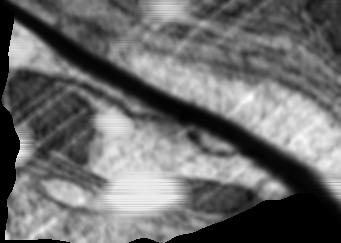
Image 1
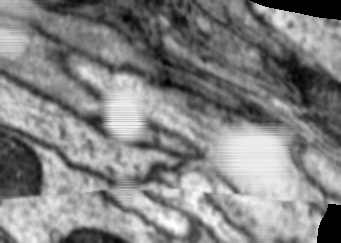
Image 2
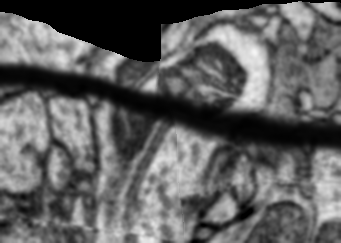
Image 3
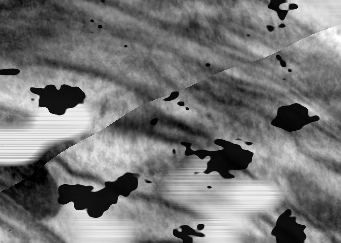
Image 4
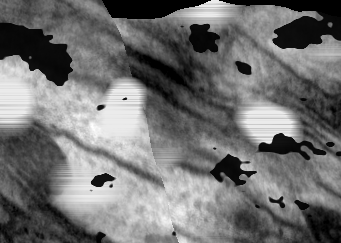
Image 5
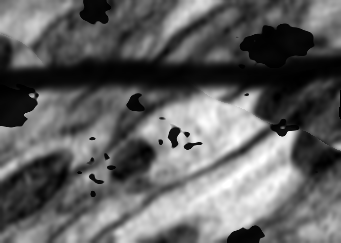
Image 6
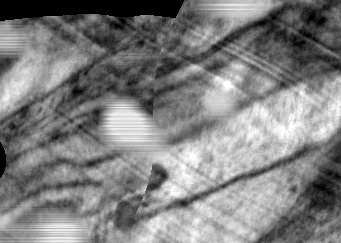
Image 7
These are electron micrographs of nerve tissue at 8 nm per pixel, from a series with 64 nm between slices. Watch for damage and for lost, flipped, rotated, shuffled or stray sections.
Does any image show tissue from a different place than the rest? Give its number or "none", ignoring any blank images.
3

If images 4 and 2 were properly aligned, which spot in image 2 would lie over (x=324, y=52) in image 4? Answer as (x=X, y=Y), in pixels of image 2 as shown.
(x=324, y=73)

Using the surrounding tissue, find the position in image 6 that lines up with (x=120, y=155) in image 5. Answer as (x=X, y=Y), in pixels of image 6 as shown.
(x=243, y=141)

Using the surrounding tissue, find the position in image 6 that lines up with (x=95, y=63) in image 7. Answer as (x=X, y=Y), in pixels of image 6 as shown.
(x=43, y=33)

